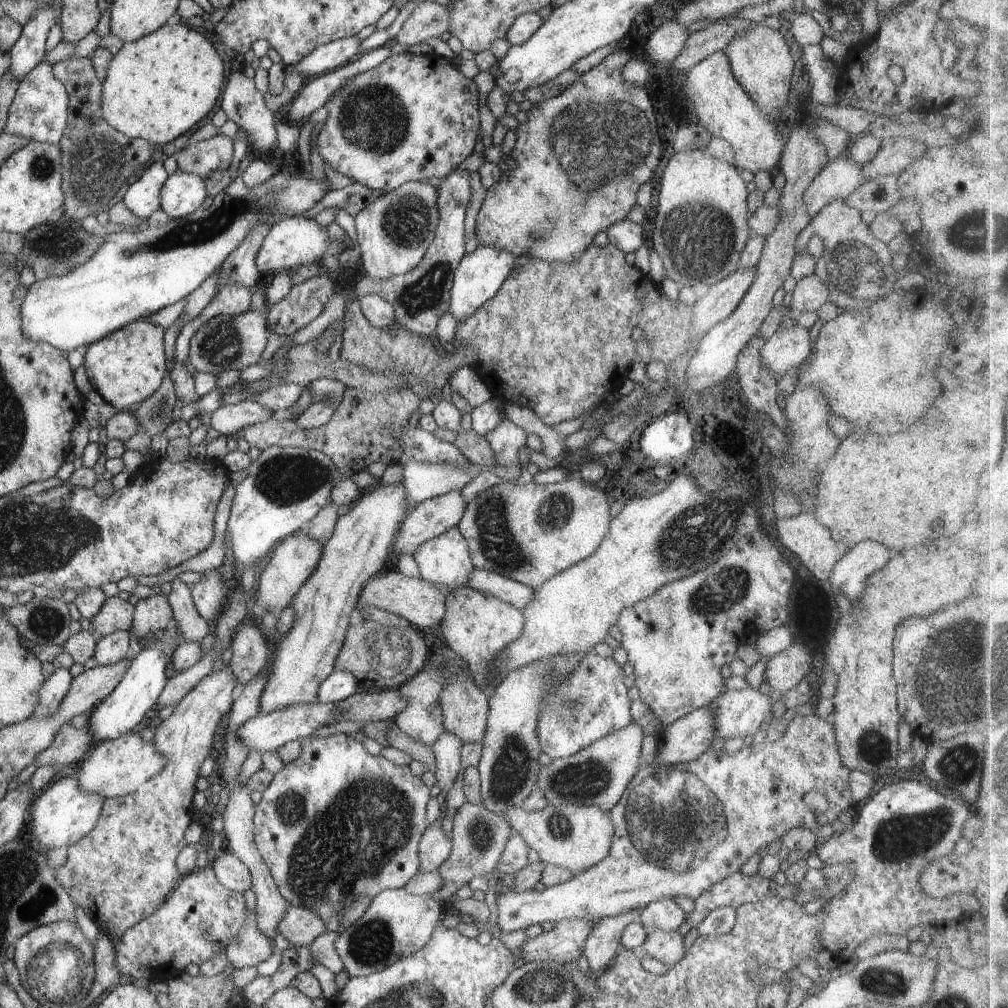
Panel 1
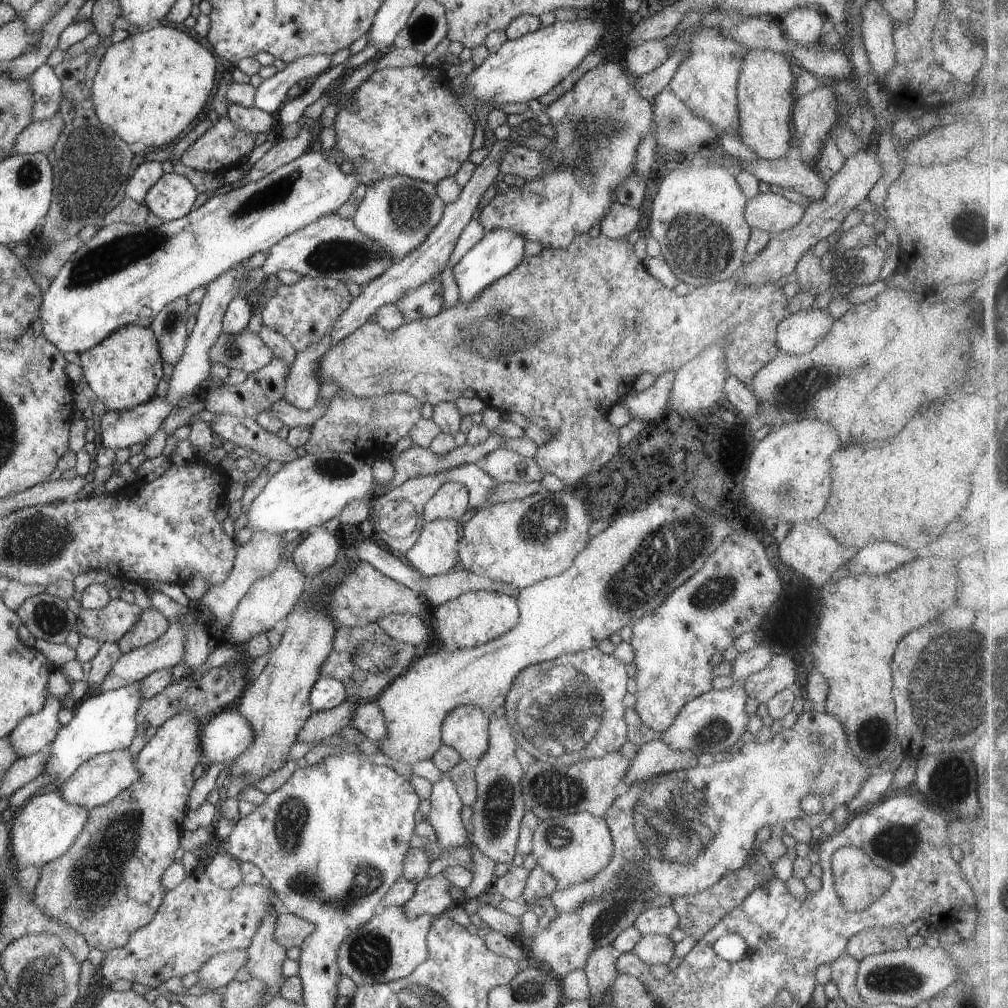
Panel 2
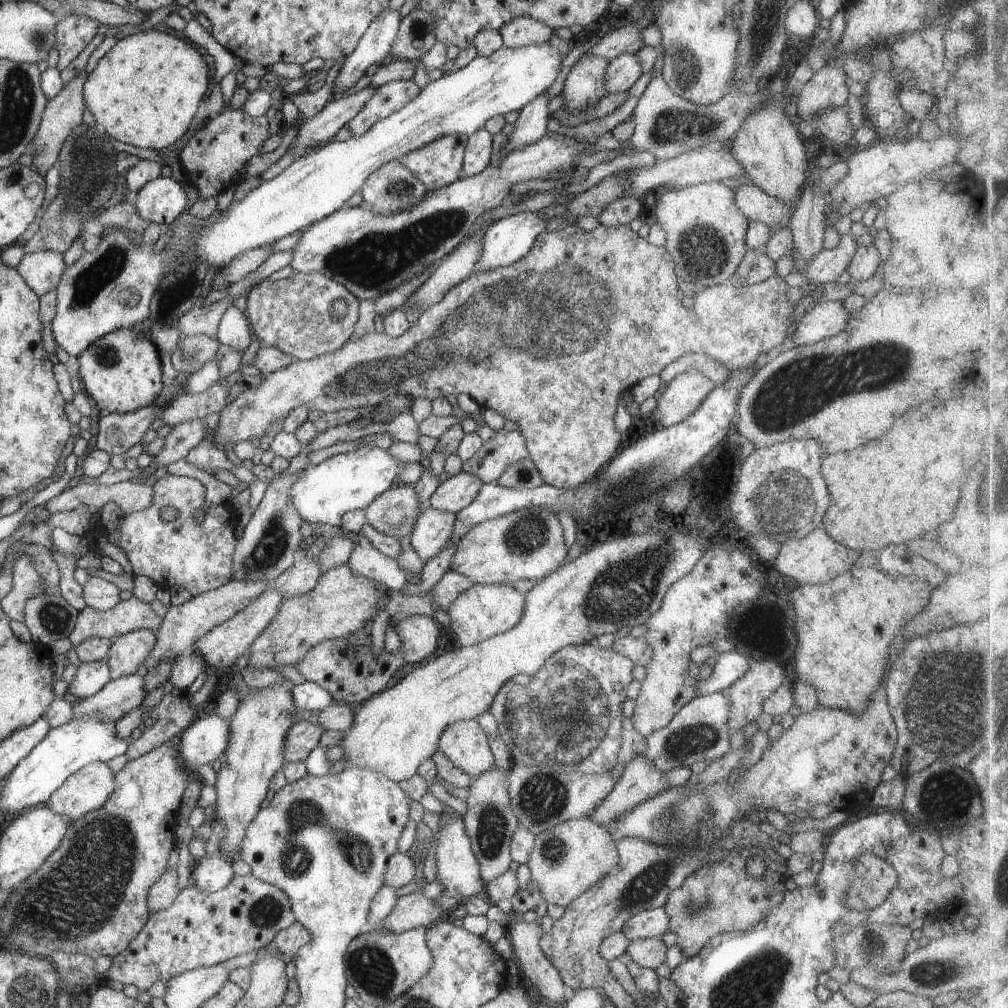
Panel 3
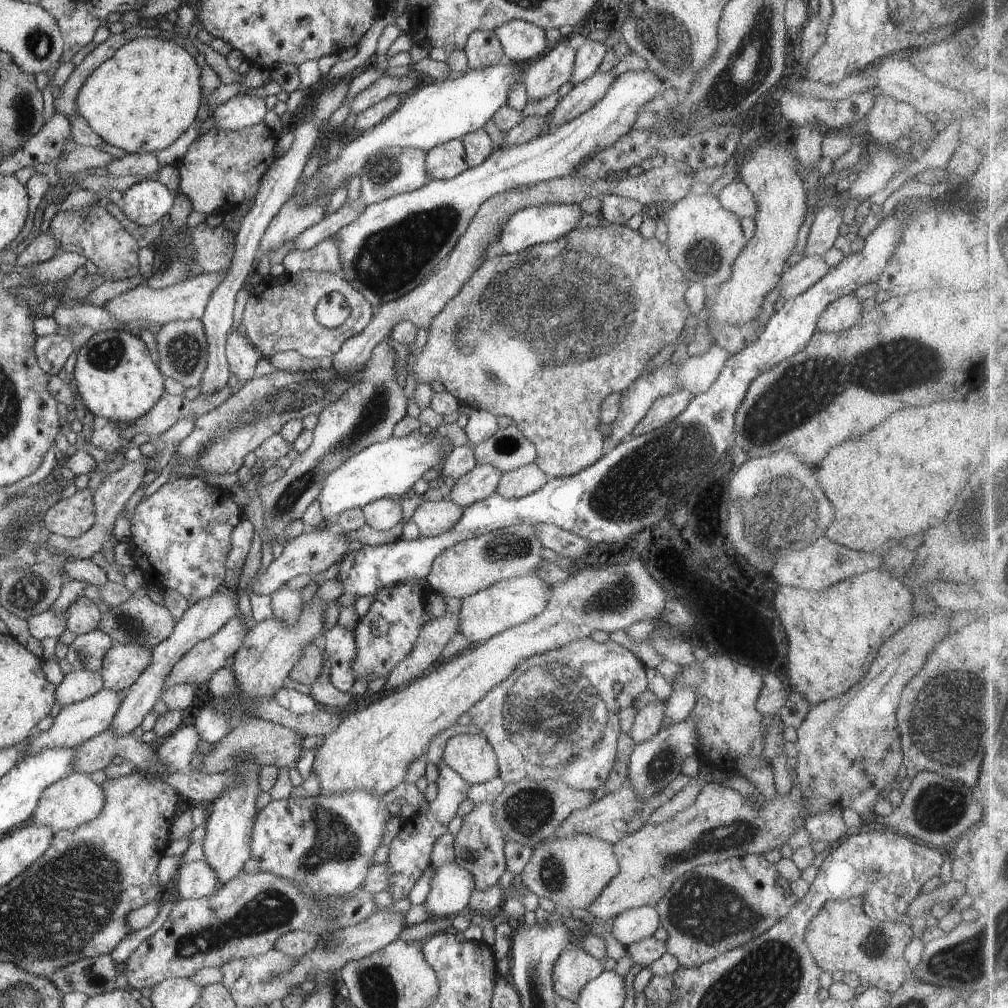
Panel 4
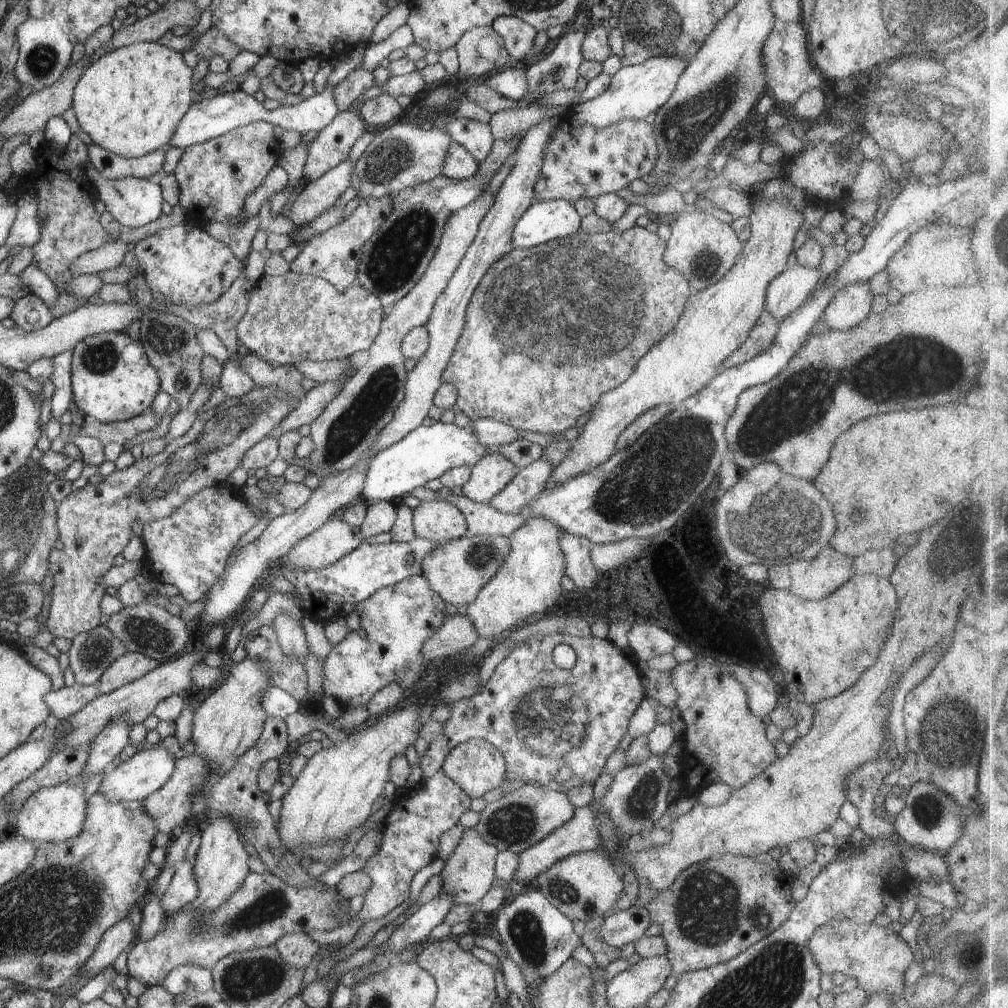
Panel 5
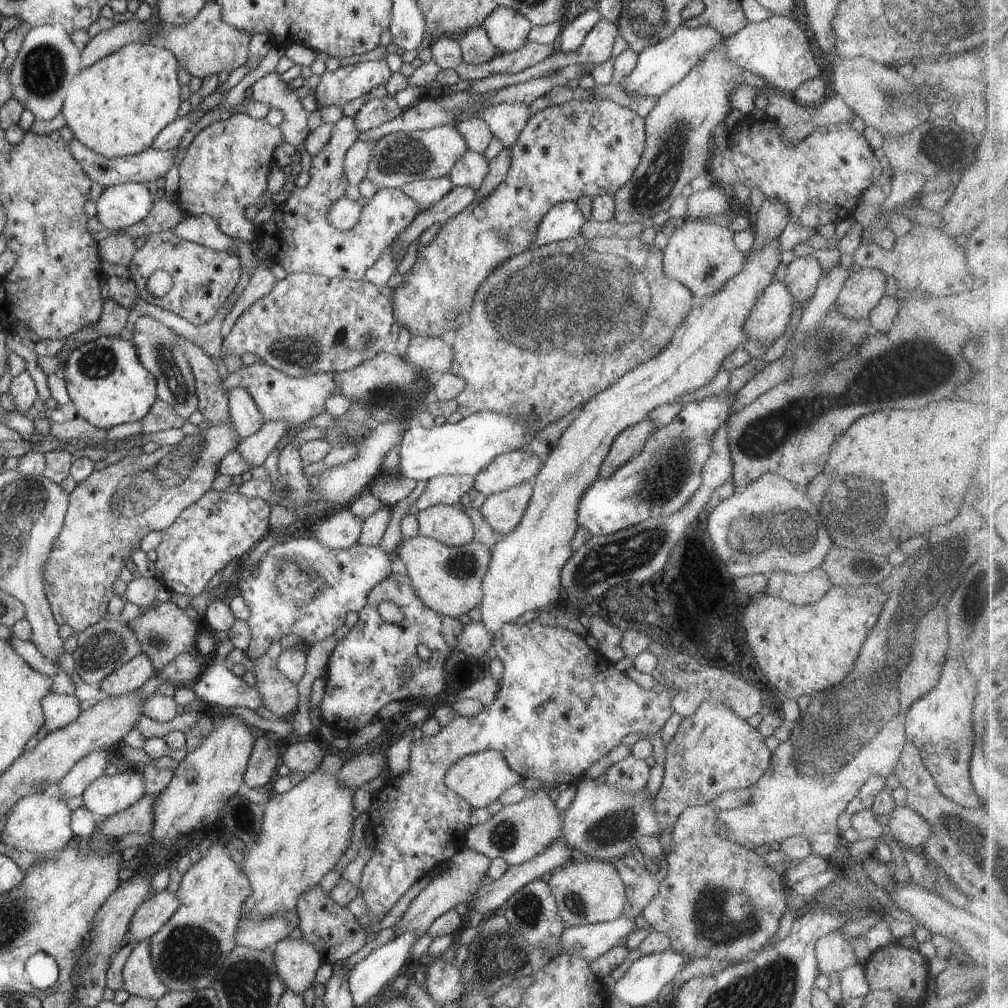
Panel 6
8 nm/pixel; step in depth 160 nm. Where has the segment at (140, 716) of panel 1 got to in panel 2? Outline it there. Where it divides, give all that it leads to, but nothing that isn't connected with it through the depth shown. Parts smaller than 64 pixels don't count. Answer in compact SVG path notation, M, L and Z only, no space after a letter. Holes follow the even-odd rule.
M138 682L113 691L101 691L95 694L88 694L83 698L80 701L78 708L73 710L72 720L70 720L68 724L61 725L58 729L56 738L50 744L50 758L47 760L42 772L52 776L52 783L47 785L47 789L60 788L60 786L62 786L62 784L77 771L77 768L82 766L82 763L92 759L93 756L128 749L130 744L132 744L132 740L134 741L134 738L137 736L136 716L142 702L144 702L141 698L142 695L144 695L144 689L142 691L139 690Z

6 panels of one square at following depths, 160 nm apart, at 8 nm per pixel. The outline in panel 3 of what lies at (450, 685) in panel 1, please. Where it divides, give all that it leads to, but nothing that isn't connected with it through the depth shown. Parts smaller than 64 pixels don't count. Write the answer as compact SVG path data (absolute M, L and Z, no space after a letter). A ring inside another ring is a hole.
M474 719L456 721L448 726L440 735L438 748L452 764L473 778L495 765L488 736Z

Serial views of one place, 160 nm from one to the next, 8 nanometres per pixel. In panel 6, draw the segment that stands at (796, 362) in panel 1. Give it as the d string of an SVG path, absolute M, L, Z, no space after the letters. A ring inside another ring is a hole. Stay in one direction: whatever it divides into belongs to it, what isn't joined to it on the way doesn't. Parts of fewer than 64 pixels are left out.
M882 269L854 271L843 282L836 303L849 319L866 319L886 290L887 276Z

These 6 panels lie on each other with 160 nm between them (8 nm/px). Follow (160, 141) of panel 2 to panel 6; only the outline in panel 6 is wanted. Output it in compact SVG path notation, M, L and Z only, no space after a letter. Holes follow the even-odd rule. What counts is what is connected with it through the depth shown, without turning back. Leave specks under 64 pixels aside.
M130 43L81 70L68 90L62 116L73 138L103 157L115 159L150 148L156 135L178 119L179 64L173 52L154 45Z

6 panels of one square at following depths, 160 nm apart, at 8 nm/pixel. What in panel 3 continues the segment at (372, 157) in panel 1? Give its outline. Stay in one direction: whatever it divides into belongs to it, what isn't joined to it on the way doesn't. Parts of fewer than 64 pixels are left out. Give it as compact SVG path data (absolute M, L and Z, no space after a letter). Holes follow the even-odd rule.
M390 81L376 89L363 109L347 122L354 135L364 134L379 120L385 119L403 106L406 106L422 89L414 81ZM462 135L443 136L398 159L430 191L437 191L462 176L461 170L467 138Z

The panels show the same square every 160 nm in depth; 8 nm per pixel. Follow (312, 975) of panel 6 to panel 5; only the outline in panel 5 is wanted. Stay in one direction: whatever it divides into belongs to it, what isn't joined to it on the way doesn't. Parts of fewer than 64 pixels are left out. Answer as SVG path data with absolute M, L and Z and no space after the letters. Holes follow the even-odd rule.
M301 931L284 935L273 946L284 958L284 962L294 968L307 968L321 948L308 934Z

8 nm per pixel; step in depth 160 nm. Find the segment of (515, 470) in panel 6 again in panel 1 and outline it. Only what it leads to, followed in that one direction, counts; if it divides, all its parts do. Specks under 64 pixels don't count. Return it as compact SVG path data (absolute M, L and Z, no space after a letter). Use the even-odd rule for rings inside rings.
M460 490L421 502L402 520L398 536L392 544L391 557L400 553L410 553L413 556L413 552L422 543L457 526L466 507L467 503Z

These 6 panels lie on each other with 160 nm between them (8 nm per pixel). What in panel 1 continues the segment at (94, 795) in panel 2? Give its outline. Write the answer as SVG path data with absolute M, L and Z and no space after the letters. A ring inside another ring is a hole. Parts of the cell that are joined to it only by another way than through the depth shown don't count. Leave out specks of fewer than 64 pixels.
M129 732L116 740L107 740L90 749L76 766L77 776L84 792L96 793L106 799L133 793L147 780L156 776L168 763L168 757L151 741L144 741L136 732Z

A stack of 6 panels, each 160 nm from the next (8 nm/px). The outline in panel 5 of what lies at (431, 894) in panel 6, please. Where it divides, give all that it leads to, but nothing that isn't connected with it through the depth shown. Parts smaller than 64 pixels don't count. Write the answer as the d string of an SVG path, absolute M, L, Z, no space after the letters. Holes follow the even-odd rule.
M464 828L460 844L454 850L454 853L446 860L446 865L440 874L442 878L442 890L446 894L454 896L454 905L479 905L482 898L488 894L488 891L495 882L495 866L497 862L498 848L482 840L476 828Z

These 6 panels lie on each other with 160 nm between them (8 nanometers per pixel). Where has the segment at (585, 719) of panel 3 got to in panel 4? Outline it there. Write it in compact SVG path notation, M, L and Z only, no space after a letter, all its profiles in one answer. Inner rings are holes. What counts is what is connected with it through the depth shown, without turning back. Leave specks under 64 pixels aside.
M590 637L523 660L482 700L469 708L472 724L482 730L495 750L498 775L504 784L524 779L562 781L572 788L595 791L608 780L615 765L621 733L618 712L648 688L646 666L627 648L614 641L597 643Z

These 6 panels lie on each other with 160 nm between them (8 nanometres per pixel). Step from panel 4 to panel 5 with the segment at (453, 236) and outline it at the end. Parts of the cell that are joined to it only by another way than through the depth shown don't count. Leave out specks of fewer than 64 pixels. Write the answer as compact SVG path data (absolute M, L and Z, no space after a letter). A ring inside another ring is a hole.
M654 55L641 64L629 65L618 70L612 76L612 82L604 94L582 104L571 106L569 113L572 122L580 126L592 126L592 128L608 128L620 120L645 119L652 112L662 108L674 93L680 74L684 72L689 62L680 56L656 56ZM441 175L430 182L392 194L390 214L360 250L356 283L378 296L383 307L390 307L404 298L422 279L440 246L446 232L446 222L452 218L452 214L476 202L478 196L486 191L487 186L475 176L453 180Z

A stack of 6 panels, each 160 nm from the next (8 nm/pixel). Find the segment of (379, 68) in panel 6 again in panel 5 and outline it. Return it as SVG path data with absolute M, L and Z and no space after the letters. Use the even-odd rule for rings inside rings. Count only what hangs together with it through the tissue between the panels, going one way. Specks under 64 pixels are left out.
M356 67L334 88L334 100L338 111L349 110L354 101L361 98L362 94L374 85L373 70Z

